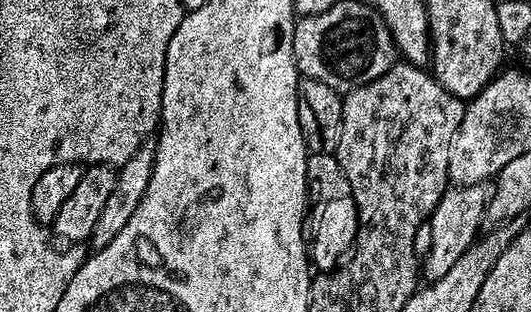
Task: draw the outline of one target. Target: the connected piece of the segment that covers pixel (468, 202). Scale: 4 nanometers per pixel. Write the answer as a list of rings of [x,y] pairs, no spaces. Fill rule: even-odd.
[[[484,183],[450,187],[442,195],[438,207],[434,207],[428,221],[431,228],[431,246],[429,253],[422,257],[422,277],[425,282],[442,279],[442,275],[446,275],[446,271],[450,271],[450,267],[454,267],[454,263],[458,263],[458,259],[462,259],[472,242],[477,240],[481,232],[480,223],[484,223],[486,219],[489,196],[489,186]]]

